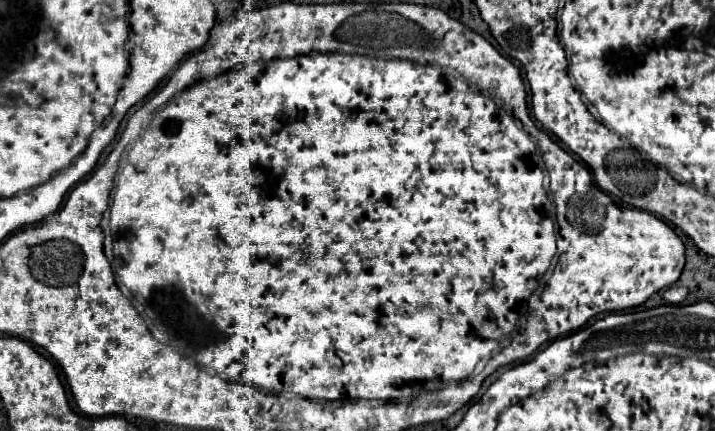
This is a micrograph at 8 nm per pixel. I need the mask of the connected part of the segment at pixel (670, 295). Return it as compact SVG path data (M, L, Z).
M671 286L671 288L667 288L665 292L663 292L663 298L665 298L665 302L669 302L669 304L681 304L685 298L687 298L687 288L683 288L683 286Z

